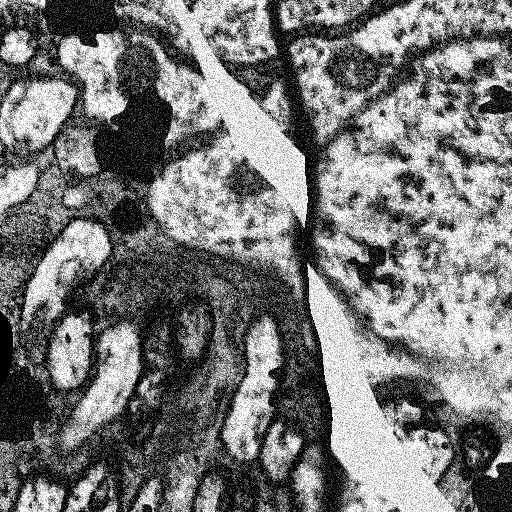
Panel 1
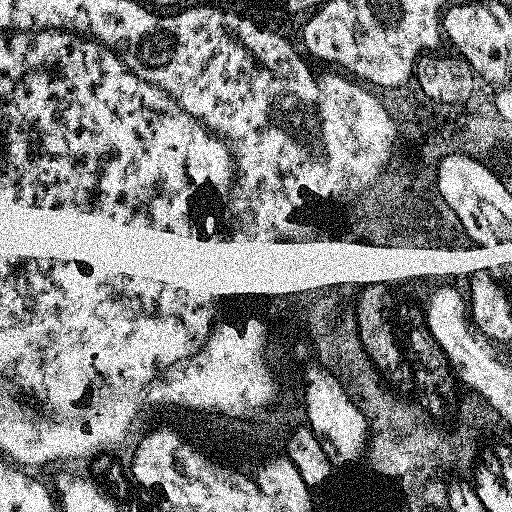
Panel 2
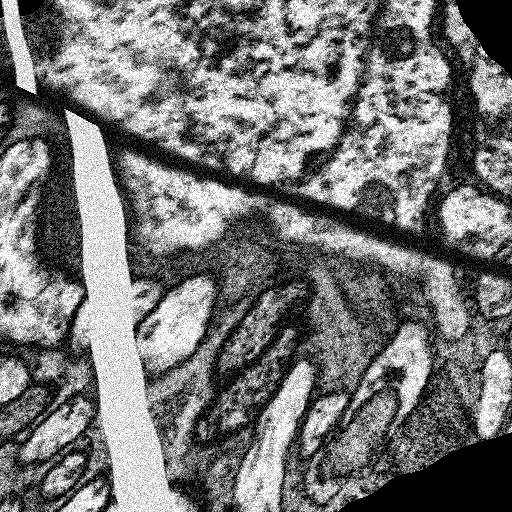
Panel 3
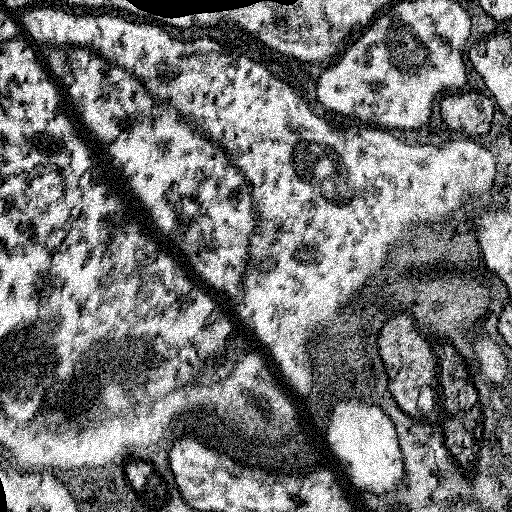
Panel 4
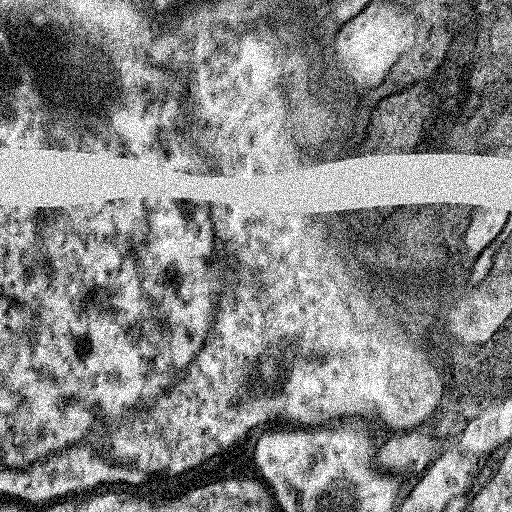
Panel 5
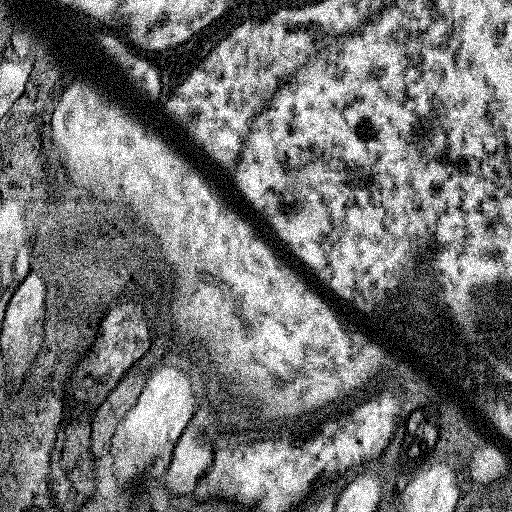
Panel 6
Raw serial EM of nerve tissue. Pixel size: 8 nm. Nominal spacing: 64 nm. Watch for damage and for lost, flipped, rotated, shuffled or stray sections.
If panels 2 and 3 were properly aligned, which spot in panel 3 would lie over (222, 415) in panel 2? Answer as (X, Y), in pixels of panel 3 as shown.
(141, 193)

